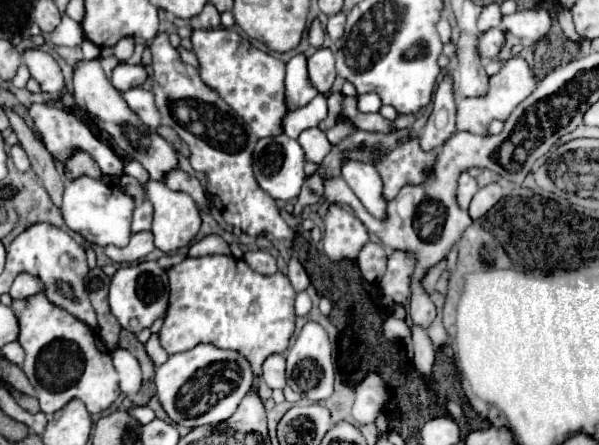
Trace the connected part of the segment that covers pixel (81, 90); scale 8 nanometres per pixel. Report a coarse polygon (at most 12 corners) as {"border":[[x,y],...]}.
{"border":[[102,57],[74,67],[74,99],[150,177],[176,151],[126,105]]}

